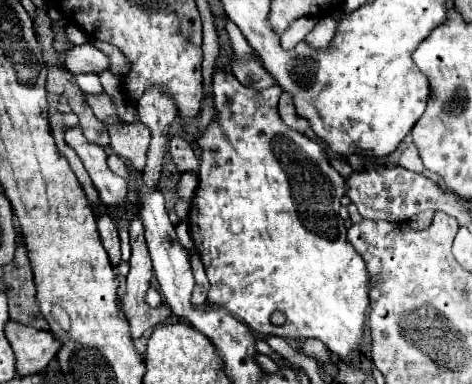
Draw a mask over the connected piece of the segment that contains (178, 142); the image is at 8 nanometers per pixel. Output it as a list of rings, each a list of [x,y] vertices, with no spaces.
[[[171,136],[169,138],[169,150],[171,150],[171,156],[173,156],[173,162],[177,166],[179,172],[197,172],[199,170],[199,160],[197,156],[193,154],[193,148],[189,146],[189,142],[181,136]]]

